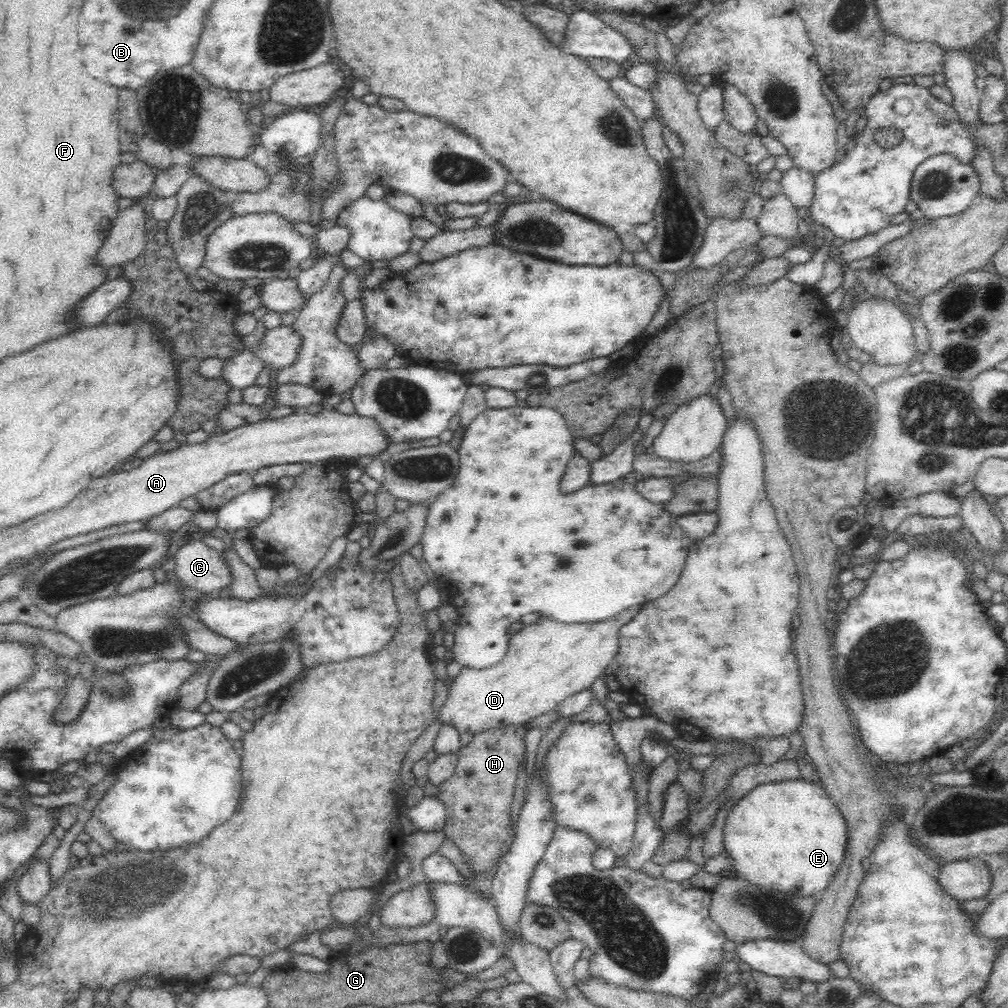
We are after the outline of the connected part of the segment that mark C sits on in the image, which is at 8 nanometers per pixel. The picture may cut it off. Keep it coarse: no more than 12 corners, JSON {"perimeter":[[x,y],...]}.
{"perimeter":[[203,541],[174,554],[171,576],[199,593],[231,583],[225,558]]}

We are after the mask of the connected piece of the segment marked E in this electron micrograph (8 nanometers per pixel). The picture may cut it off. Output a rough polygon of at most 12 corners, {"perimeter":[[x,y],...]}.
{"perimeter":[[817,780],[758,784],[723,845],[739,878],[808,898],[843,863]]}

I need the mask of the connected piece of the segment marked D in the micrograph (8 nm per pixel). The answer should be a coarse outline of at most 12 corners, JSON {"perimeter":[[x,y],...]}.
{"perimeter":[[541,616],[463,666],[436,716],[473,735],[545,715],[604,675],[619,628]]}

